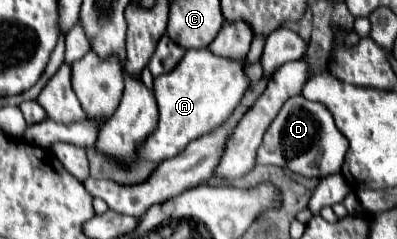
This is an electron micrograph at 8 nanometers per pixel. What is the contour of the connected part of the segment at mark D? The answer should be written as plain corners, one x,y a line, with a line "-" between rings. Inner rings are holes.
297,96
289,98
277,118
271,122
257,156
257,164
281,166
305,178
323,178
341,172
347,146
347,138
337,130
333,116
325,110
325,106
319,102
307,102
303,96

